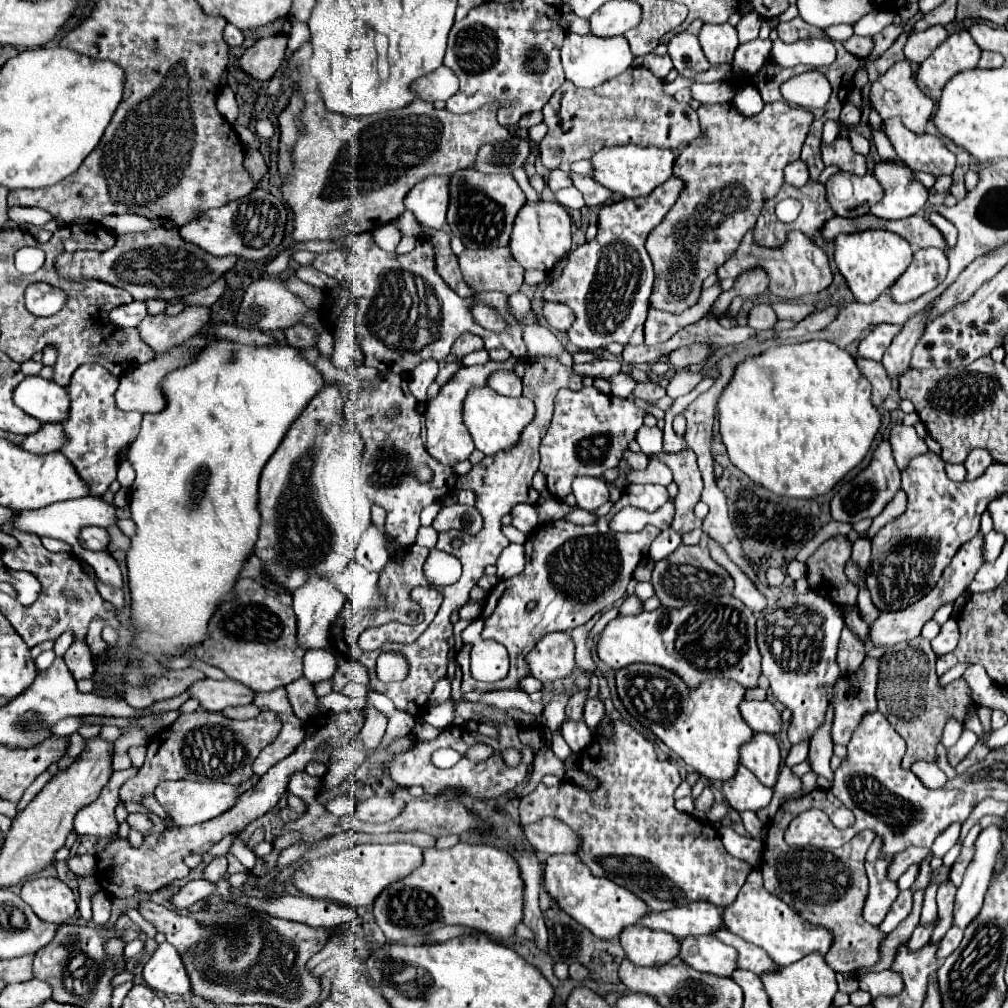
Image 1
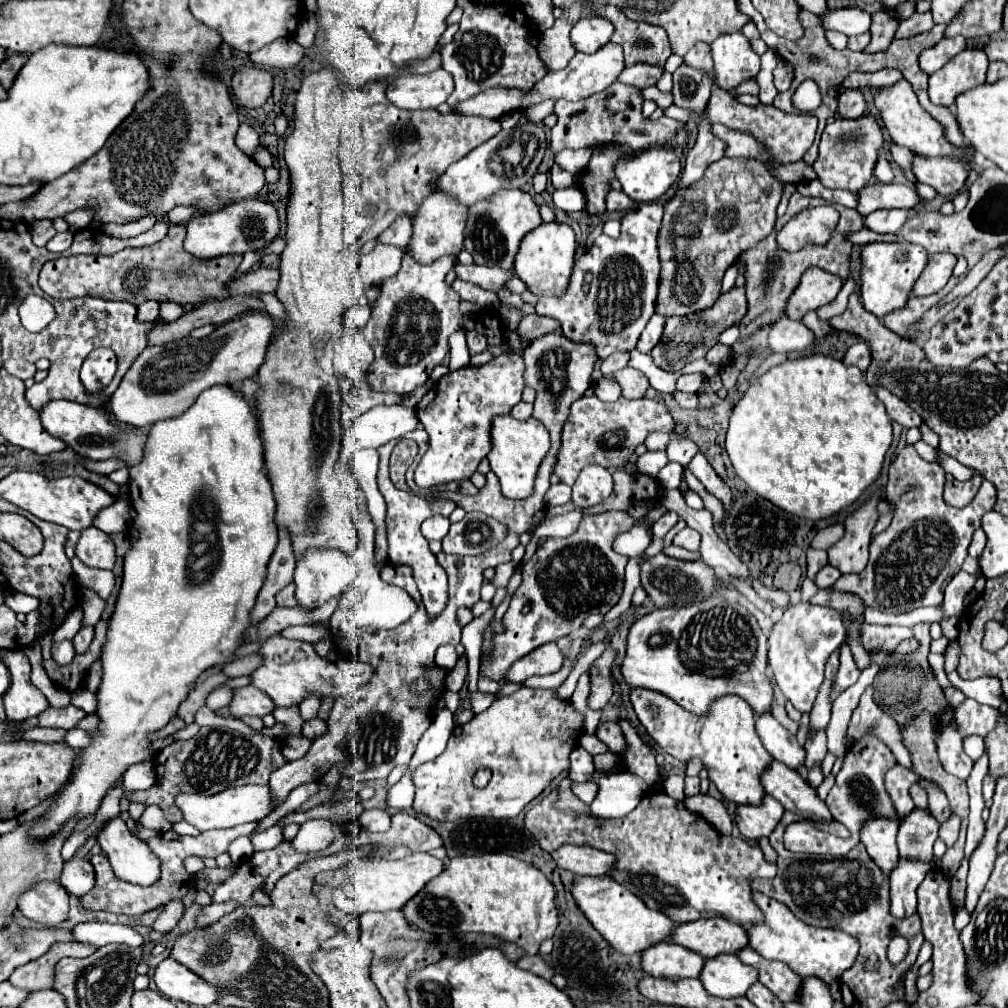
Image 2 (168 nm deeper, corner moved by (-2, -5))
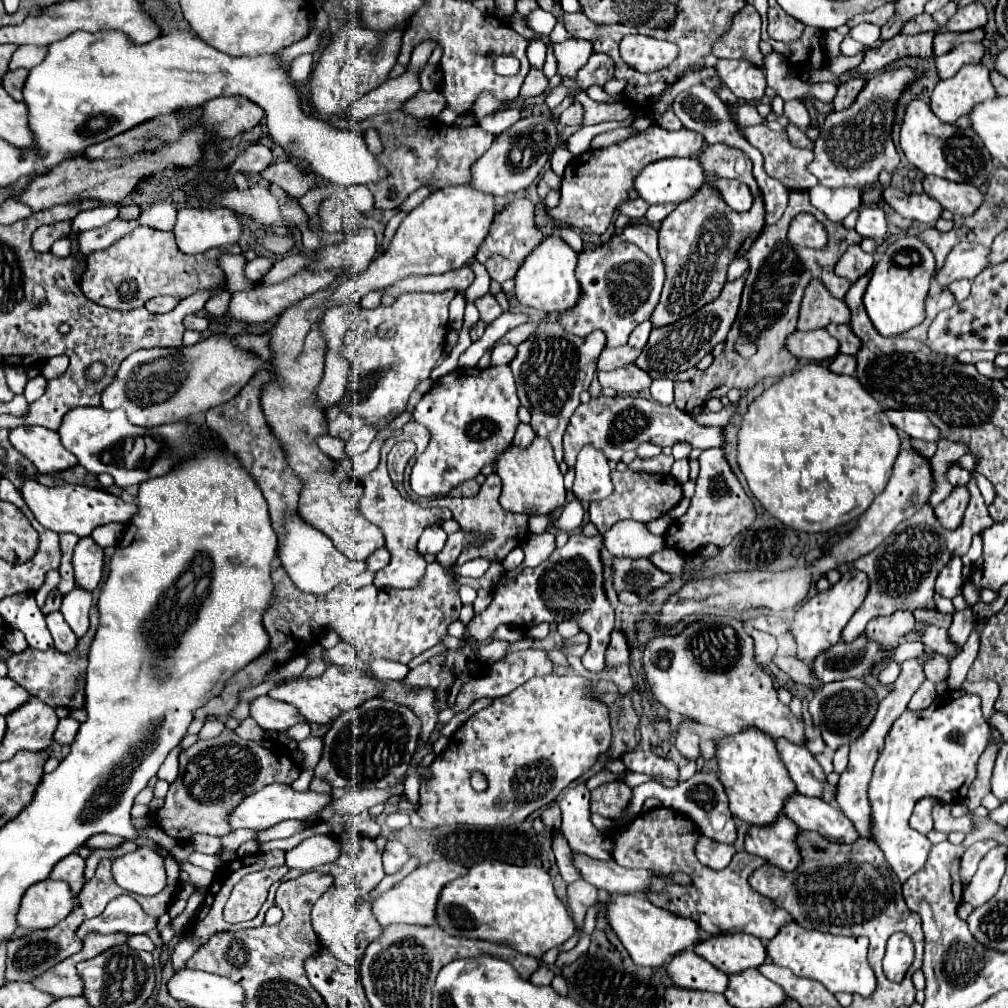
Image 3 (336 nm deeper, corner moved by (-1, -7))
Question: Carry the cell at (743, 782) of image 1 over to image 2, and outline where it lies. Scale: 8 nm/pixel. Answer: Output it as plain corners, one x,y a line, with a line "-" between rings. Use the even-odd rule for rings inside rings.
767,794
767,796
763,796
759,806
737,804
735,822
745,838
757,840
761,836
769,836
775,830
783,812
785,812
785,808

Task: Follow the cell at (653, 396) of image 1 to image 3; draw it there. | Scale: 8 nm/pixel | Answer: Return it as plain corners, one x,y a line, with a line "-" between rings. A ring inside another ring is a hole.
628,364
610,372
598,372
598,380
602,388
612,388
618,394
636,394
652,384
652,378
646,376
646,372
642,372
636,364

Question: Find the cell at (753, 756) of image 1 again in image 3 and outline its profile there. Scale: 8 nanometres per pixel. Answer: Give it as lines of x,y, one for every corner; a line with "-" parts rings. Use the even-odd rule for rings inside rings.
794,794
794,798
786,802
784,814
800,830
818,832
820,836
838,844
854,844
860,838
854,824
842,812
820,798

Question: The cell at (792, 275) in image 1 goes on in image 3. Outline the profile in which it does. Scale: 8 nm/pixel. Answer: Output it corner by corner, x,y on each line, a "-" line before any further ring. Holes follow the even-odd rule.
812,280
800,308
798,330
810,332
818,328
826,328
828,324
848,324
850,322
850,308
844,300
834,300
826,288
822,288
820,280

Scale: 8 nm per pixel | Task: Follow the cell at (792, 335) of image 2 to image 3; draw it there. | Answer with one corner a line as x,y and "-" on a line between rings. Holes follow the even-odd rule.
814,330
814,332
794,332
786,340
790,352
802,360
810,362
822,362
828,358
838,356
840,352
840,342
832,338
826,330

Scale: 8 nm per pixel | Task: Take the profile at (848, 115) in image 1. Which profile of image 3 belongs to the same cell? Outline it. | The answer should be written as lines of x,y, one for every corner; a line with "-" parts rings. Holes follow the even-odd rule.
852,76
846,82
842,82
838,86
838,92
836,92
834,102
832,102
834,104
834,110
846,110
854,102
854,98
858,96
858,92
862,90
864,84
866,84
866,78
864,76

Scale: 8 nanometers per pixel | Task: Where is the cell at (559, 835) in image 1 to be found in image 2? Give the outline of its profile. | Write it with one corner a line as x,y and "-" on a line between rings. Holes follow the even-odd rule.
563,844
551,852
553,860
559,868
573,872
575,876
605,876
609,874
615,856
601,852
591,846
575,846

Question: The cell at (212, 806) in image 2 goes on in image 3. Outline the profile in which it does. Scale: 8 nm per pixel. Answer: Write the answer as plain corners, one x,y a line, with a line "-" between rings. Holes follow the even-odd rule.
270,784
262,790
258,790
254,796
248,796
230,816
230,826
236,828
248,828
248,830
268,830
278,822
284,820
308,820
310,816
322,812
334,798
330,794
320,794
320,792
312,792
312,790
304,790
298,792
288,784

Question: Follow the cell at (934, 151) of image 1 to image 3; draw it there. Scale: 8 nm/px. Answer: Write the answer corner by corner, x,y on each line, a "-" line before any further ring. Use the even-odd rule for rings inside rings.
926,176
922,184
926,194
936,198
942,204
942,208
950,210
956,216
970,216
984,202
984,194
968,184
954,184
936,176

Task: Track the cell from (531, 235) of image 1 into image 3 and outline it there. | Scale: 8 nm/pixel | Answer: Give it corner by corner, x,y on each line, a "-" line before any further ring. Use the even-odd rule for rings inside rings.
558,236
544,238
542,244
524,260
522,268
518,270
518,276
514,278
516,280
516,300
522,306
530,306
540,312
572,308
580,292
580,284
574,274
576,258
578,254
562,238

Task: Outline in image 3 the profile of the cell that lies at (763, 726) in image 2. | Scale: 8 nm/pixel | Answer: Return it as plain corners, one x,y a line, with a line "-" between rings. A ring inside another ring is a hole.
776,740
776,748
790,772
790,778
796,782
798,792
804,796
822,798
826,774
814,756
806,748
790,744
788,740

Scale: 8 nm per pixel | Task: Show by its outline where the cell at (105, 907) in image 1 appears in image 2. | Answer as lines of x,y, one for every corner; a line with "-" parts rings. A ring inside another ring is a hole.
73,858
73,860
65,862
59,882
65,886
67,892
71,892
75,896
83,896
95,886
95,870
93,870
91,862

